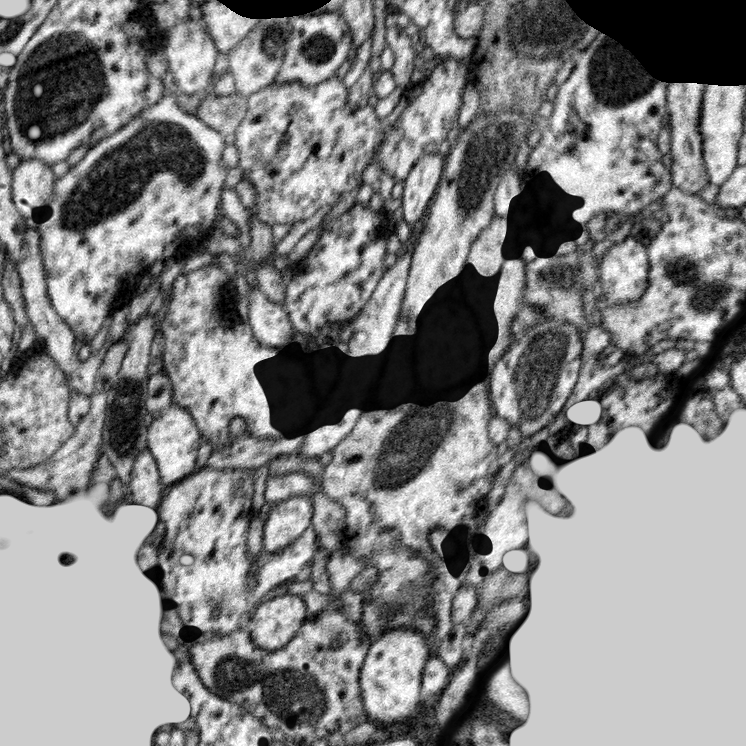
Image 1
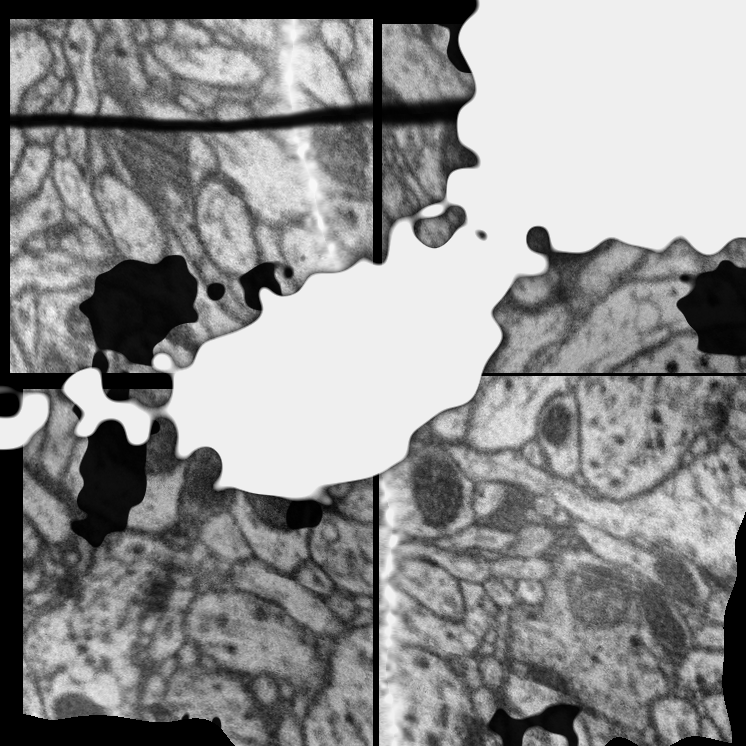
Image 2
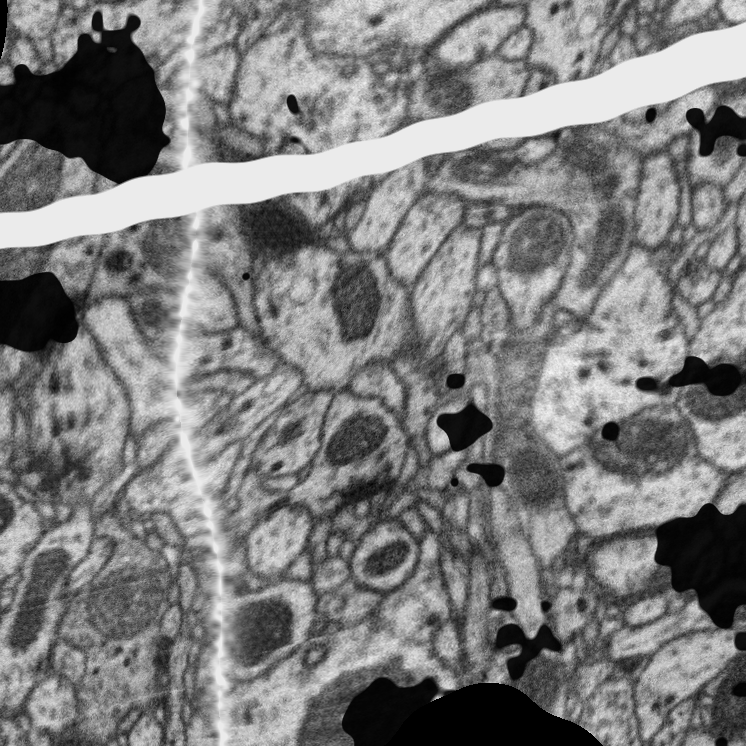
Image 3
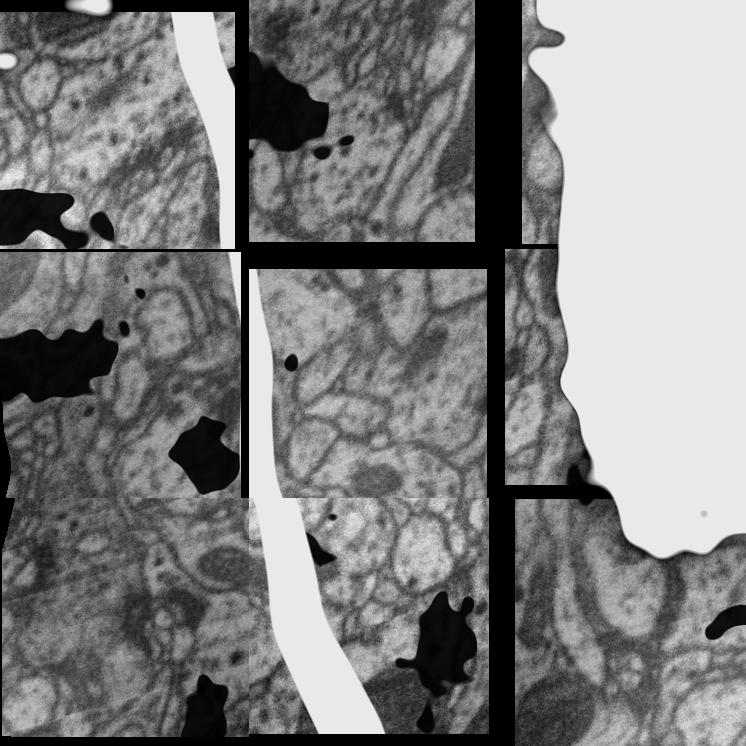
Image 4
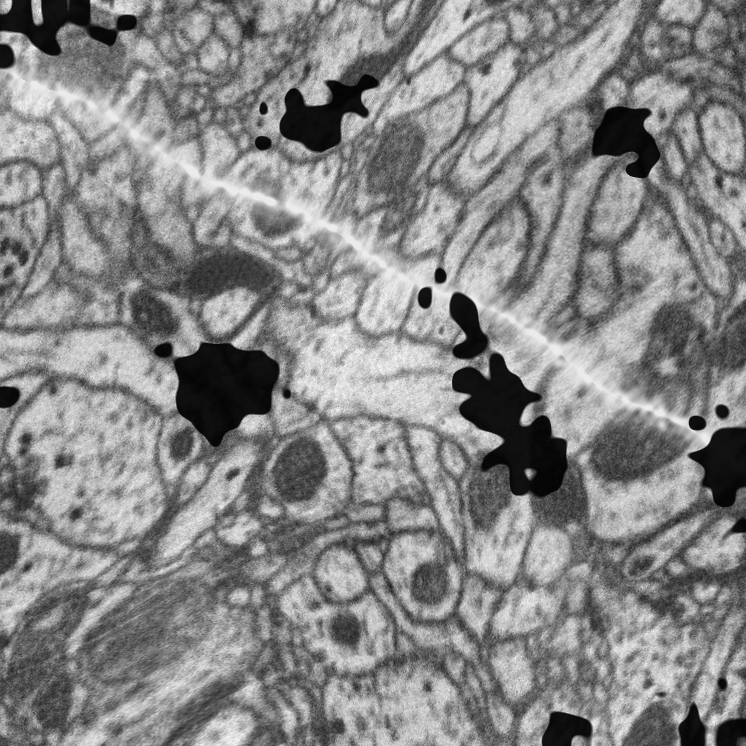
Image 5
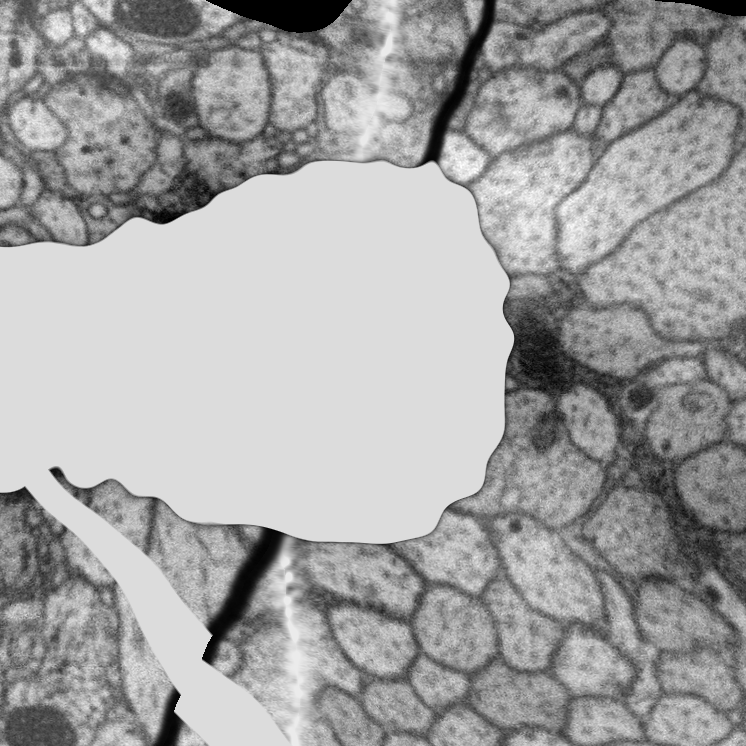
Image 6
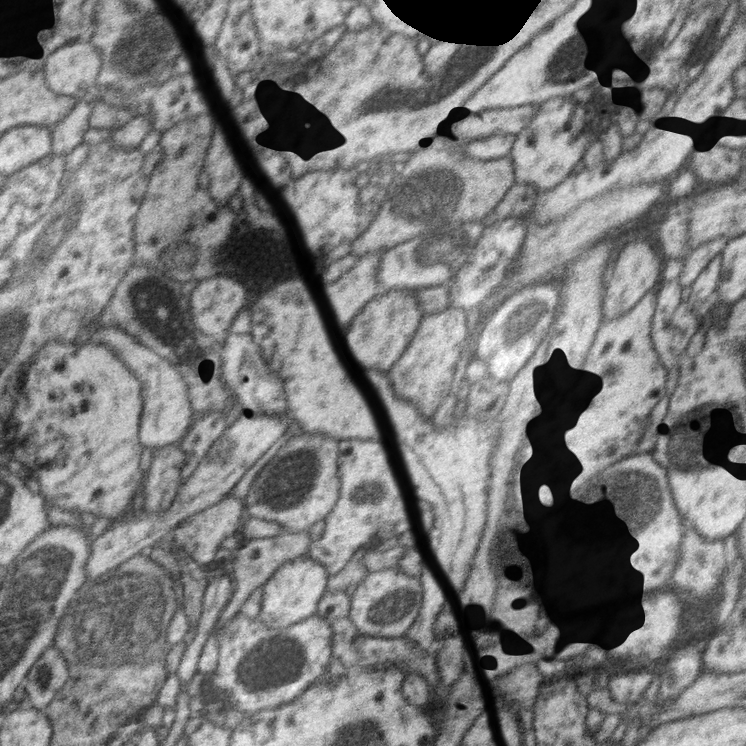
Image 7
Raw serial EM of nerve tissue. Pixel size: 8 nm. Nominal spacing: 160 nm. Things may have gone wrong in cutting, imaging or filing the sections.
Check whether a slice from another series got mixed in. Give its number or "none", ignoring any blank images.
6

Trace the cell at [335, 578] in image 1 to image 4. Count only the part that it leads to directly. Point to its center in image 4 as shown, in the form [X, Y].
[360, 536]

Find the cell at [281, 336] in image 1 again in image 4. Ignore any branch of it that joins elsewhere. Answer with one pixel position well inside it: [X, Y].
[270, 196]

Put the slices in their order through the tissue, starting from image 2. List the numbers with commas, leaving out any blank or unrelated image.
2, 5, 7, 3, 4, 1

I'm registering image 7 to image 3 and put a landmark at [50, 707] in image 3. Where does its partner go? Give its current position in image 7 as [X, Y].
[17, 738]

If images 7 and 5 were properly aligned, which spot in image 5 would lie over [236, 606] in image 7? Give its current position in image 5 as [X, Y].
[290, 576]

